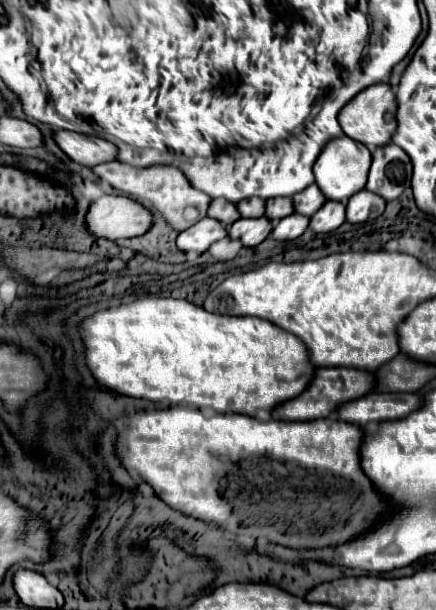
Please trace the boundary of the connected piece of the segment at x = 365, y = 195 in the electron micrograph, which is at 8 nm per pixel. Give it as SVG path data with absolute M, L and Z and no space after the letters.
M367 189L355 193L347 203L347 221L349 223L365 223L367 219L379 217L385 211L385 199Z

